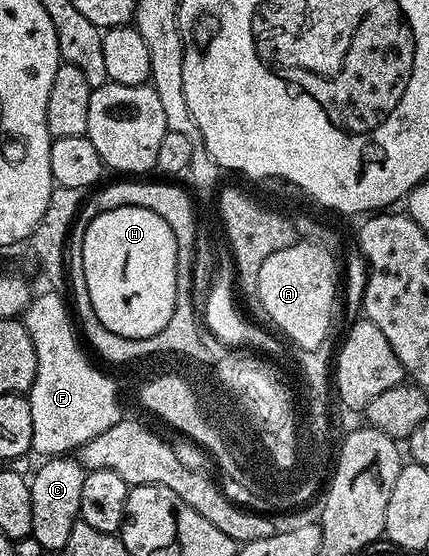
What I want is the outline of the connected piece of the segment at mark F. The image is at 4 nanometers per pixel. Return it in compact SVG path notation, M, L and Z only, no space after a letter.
M47 289L44 295L36 294L32 298L21 316L37 353L37 373L29 398L33 409L31 451L43 455L39 457L70 456L78 447L85 445L85 441L93 441L97 433L105 433L105 429L121 418L115 383L87 360L84 344L73 322L72 308L64 299L54 290Z

